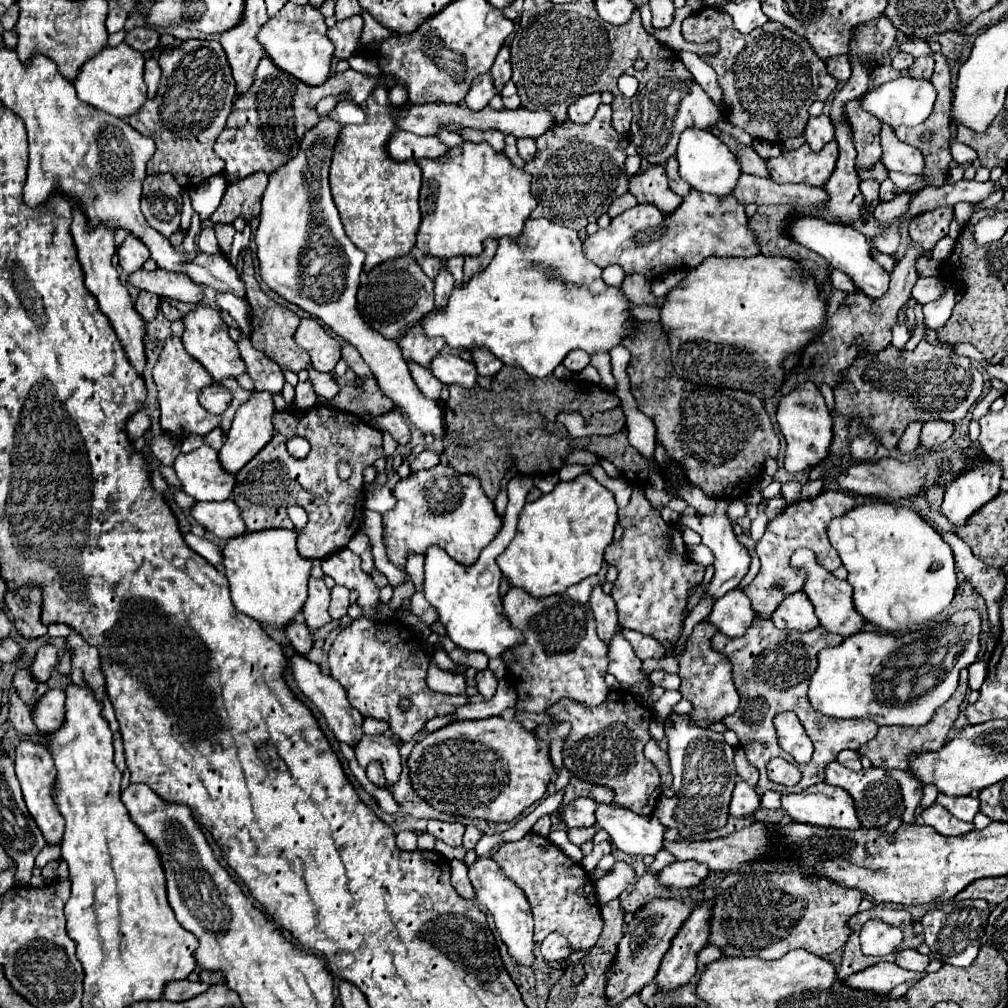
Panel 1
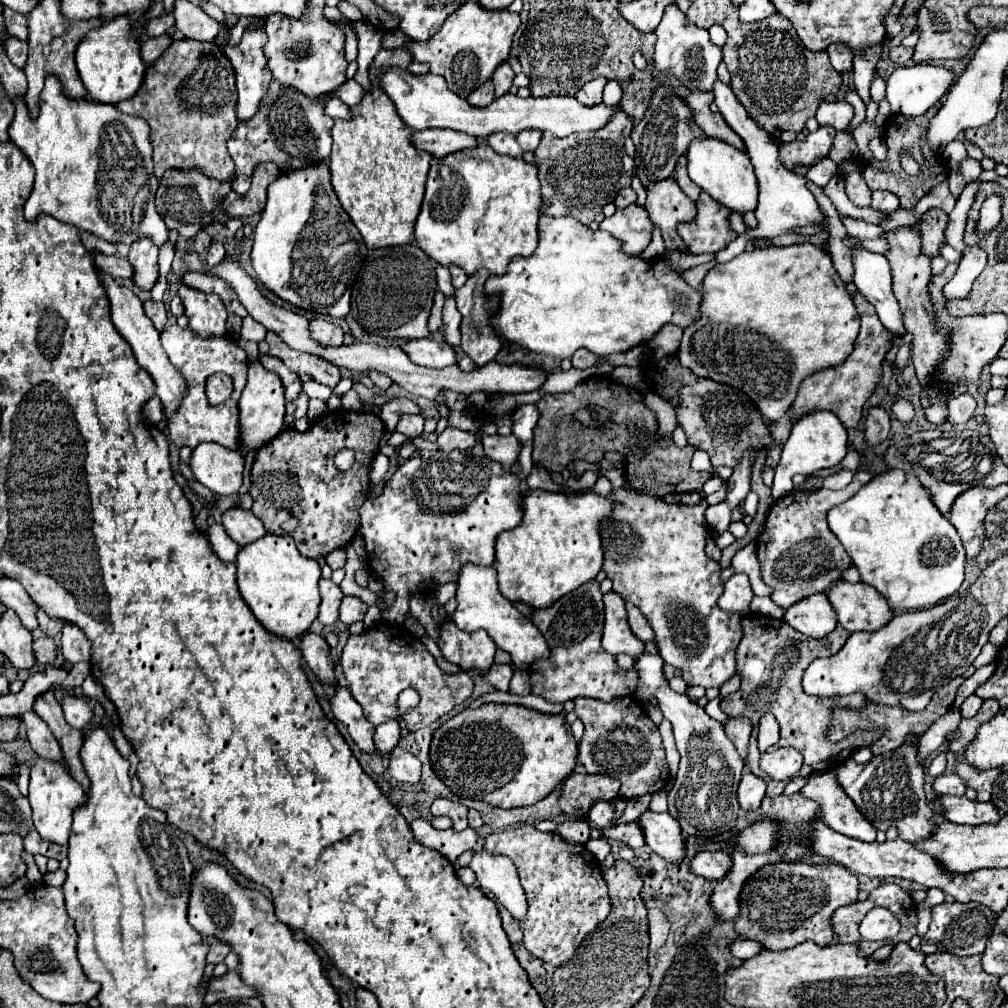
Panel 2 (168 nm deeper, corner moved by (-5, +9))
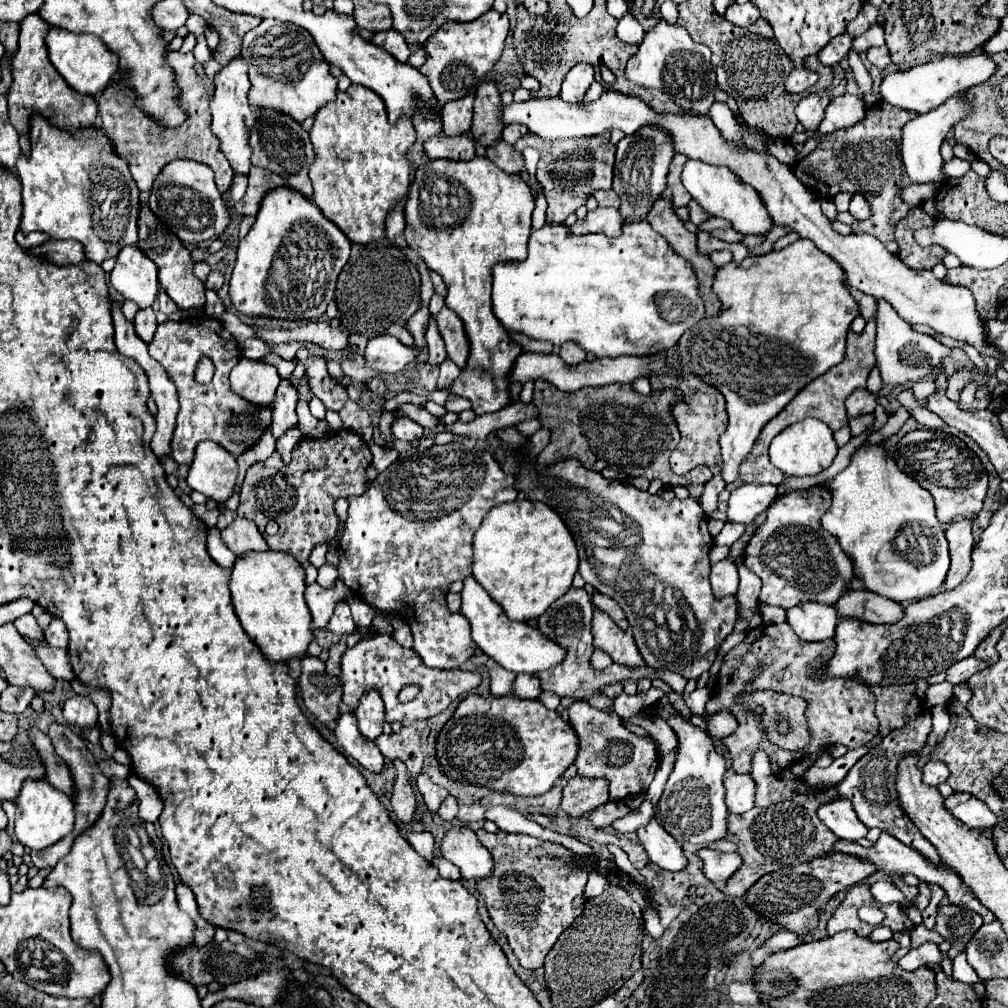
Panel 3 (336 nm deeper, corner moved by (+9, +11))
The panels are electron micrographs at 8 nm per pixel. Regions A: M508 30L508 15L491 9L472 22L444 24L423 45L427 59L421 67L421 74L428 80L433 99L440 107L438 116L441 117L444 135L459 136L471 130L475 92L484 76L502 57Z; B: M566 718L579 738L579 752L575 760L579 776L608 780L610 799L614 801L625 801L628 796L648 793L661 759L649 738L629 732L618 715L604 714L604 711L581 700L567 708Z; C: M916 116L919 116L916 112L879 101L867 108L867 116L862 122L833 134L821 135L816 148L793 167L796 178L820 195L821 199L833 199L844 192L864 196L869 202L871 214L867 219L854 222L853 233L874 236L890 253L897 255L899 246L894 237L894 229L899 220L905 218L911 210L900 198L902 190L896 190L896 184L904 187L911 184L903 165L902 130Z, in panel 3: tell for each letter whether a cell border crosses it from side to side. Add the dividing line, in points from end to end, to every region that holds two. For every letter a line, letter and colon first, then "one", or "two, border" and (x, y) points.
A: two, border (473, 96), (468, 94), (462, 98), (451, 99), (440, 108)
B: one
C: one

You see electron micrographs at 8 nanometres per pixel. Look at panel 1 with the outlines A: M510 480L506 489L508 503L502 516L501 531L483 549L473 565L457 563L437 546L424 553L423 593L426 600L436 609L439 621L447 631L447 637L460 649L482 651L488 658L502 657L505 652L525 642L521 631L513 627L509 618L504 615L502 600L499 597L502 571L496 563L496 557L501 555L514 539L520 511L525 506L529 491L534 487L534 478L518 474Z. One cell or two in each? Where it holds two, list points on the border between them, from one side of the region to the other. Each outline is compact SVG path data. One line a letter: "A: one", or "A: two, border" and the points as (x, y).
A: one

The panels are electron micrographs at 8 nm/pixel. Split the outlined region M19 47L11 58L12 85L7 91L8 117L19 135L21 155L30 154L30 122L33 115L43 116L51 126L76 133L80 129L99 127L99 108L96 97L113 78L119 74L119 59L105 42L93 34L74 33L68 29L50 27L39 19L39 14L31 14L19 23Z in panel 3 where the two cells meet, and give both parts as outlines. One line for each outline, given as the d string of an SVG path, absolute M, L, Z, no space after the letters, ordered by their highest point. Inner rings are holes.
M31 14L19 23L19 47L11 58L12 85L7 91L8 117L19 135L21 155L30 154L30 122L33 115L43 116L51 126L76 133L80 129L99 127L99 108L94 96L76 92L53 68L48 59L45 37L51 27L39 19L39 14Z
M51 27L45 37L48 59L60 76L83 95L98 97L119 74L119 59L105 42L93 34L74 33L68 29Z

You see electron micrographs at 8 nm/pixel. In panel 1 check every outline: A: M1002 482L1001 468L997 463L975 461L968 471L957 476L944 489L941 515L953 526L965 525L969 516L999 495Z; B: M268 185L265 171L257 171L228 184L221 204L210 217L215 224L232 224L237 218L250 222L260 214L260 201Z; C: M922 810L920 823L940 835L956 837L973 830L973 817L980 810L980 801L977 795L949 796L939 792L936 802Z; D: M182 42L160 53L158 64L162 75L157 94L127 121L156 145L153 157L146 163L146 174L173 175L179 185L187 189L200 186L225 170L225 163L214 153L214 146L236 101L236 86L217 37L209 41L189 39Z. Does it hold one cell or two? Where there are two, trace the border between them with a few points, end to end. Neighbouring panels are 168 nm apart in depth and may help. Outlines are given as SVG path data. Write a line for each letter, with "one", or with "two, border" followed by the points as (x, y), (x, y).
A: one
B: one
C: two, border (936, 801), (961, 821), (971, 822)
D: one

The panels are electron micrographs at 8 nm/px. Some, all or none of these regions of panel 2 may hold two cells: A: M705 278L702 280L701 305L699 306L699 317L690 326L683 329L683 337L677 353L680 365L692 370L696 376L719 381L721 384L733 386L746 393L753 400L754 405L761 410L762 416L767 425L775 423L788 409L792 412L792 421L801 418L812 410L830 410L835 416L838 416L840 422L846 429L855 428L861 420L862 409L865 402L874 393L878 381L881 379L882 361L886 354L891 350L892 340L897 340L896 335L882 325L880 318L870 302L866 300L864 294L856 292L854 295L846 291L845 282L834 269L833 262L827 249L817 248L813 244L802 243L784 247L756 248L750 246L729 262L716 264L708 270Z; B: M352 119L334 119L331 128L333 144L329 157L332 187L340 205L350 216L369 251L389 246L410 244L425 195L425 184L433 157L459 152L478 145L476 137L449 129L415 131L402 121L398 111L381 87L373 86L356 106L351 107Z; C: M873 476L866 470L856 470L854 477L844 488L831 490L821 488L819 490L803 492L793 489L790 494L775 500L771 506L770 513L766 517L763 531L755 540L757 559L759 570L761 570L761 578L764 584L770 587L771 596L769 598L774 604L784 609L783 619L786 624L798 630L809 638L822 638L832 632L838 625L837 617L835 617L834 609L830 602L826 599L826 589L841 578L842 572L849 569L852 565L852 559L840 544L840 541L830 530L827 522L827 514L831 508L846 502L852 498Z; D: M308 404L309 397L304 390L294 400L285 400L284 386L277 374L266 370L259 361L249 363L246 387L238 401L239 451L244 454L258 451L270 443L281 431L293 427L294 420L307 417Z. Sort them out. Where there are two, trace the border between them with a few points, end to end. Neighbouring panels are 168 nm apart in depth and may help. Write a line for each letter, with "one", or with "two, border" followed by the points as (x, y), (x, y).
A: two, border (851, 296), (860, 322), (852, 349), (839, 363), (810, 373), (799, 384), (791, 408)
B: two, border (414, 130), (409, 137), (410, 142), (415, 147), (427, 151), (433, 156)
C: two, border (824, 593), (812, 593), (798, 599), (784, 609)
D: two, border (287, 401), (284, 404), (286, 412), (284, 414), (283, 429)

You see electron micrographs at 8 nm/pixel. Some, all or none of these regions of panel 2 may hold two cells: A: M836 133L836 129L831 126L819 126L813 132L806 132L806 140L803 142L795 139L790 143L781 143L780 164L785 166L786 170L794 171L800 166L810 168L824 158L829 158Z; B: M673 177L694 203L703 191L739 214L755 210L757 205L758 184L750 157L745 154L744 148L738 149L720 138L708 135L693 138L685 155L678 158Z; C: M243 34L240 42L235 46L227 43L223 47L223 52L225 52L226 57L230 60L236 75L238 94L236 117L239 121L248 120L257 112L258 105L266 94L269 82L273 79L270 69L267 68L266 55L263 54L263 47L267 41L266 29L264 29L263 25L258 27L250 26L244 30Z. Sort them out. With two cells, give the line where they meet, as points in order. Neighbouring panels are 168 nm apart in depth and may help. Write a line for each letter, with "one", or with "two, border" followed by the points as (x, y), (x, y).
A: one
B: two, border (685, 155), (687, 174), (701, 190)
C: one

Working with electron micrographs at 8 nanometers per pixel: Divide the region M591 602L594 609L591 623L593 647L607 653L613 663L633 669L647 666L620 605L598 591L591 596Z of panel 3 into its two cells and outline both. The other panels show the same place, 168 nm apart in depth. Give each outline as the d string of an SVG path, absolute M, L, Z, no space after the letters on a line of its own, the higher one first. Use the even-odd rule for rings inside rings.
M597 591L591 596L591 602L595 611L604 612L604 615L609 616L609 619L613 620L617 627L624 631L629 630L629 622L622 608L612 598Z
M593 611L591 623L593 647L603 650L610 656L613 663L622 664L629 668L647 666L644 663L630 630L624 631L617 627L604 612Z

